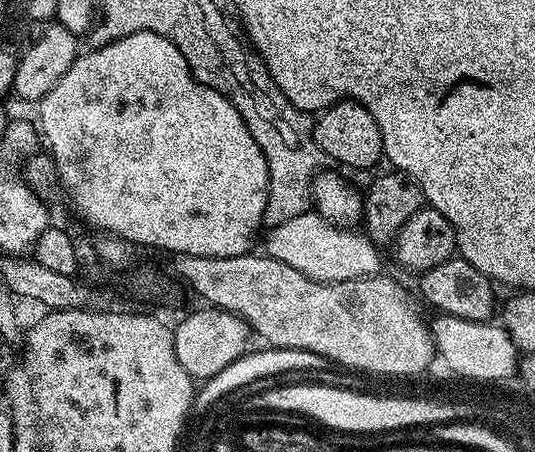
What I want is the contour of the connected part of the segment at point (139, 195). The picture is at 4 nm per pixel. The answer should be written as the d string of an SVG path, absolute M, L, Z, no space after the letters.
M136 31L132 35L122 37L107 45L99 45L89 50L79 52L78 58L64 71L60 83L56 87L45 90L41 94L42 102L38 105L37 128L43 142L50 144L48 156L54 163L58 173L58 183L61 192L66 192L74 213L86 225L94 229L102 229L103 234L123 237L133 245L145 247L151 245L154 249L167 249L170 255L208 255L209 257L239 257L251 252L255 247L254 240L258 237L258 229L263 228L262 216L268 203L268 163L264 159L264 151L252 139L240 111L232 107L232 103L220 91L200 83L188 67L184 55L176 51L176 47L164 35L156 35L152 31Z

